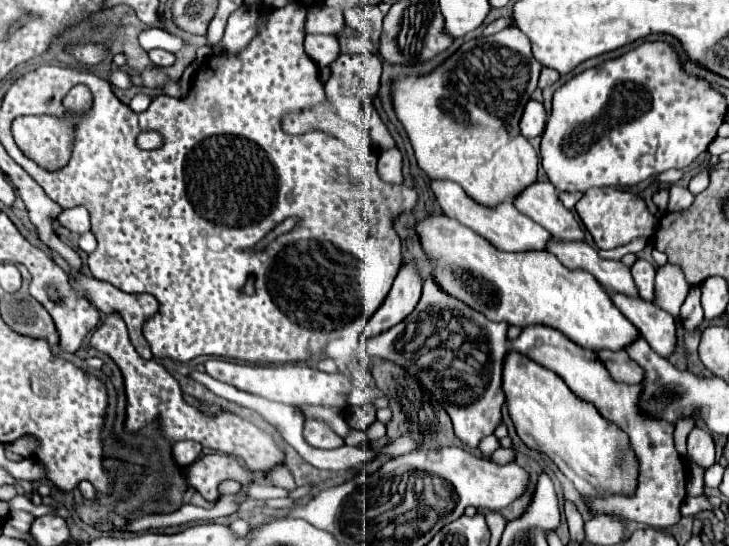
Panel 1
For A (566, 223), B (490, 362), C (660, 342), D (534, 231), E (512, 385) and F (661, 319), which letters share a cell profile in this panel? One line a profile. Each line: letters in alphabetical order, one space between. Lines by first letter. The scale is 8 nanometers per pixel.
A
B
C F
D
E

